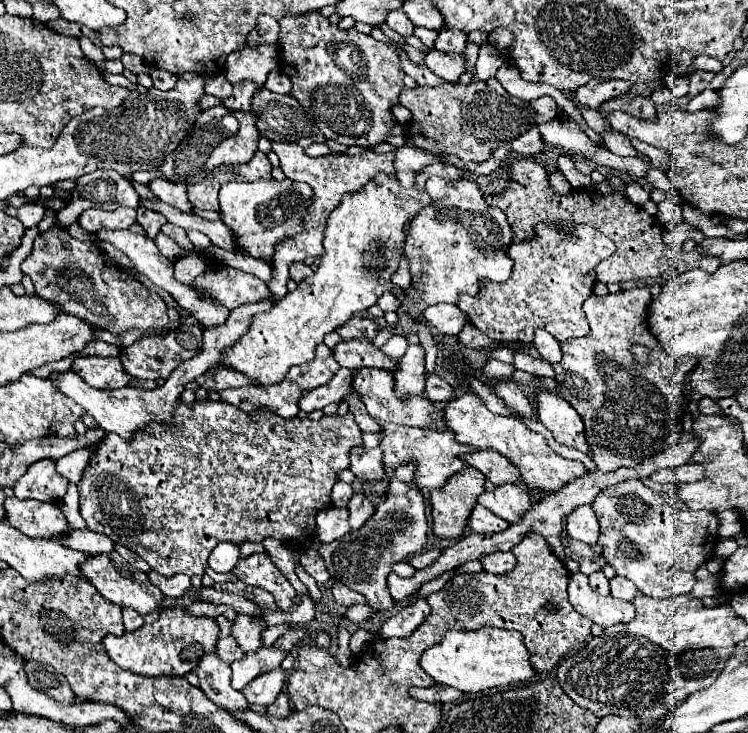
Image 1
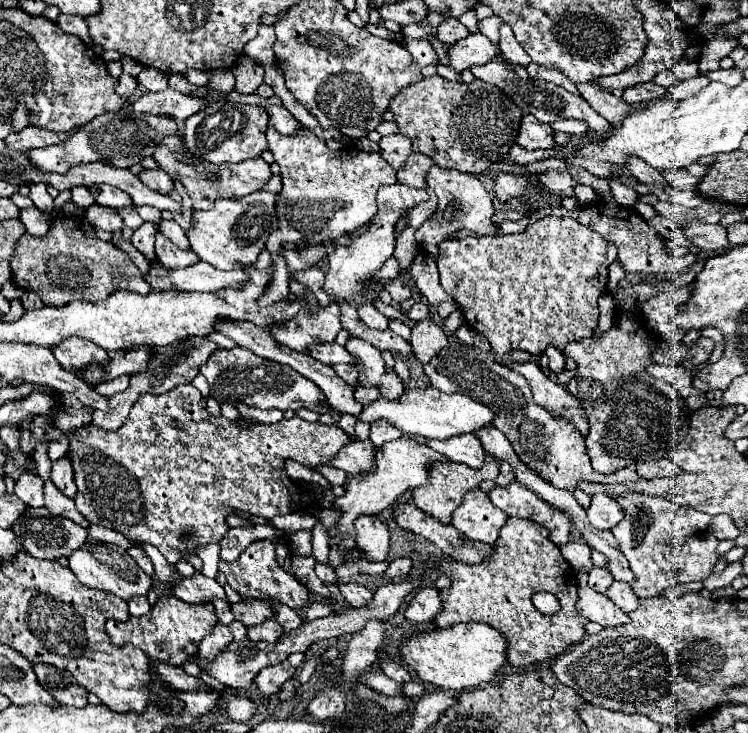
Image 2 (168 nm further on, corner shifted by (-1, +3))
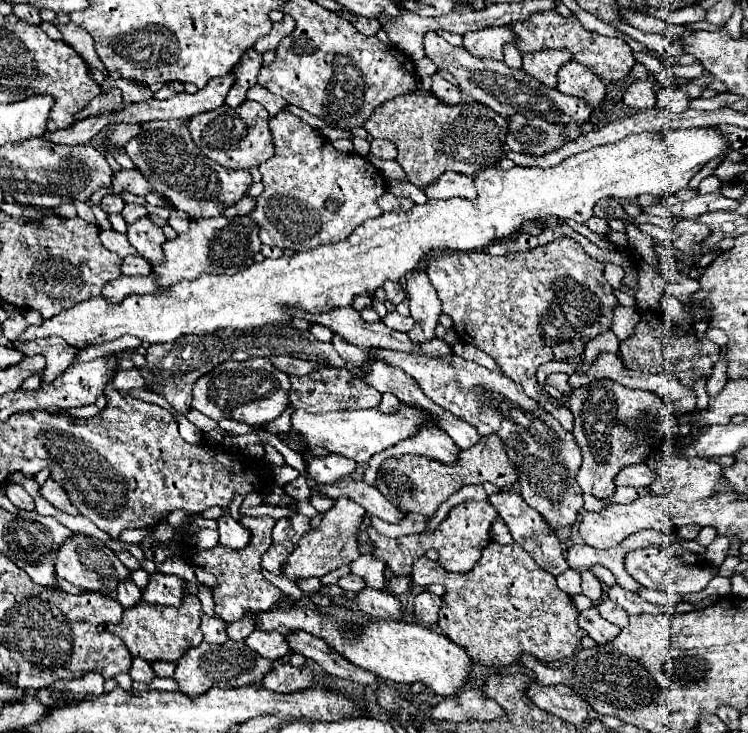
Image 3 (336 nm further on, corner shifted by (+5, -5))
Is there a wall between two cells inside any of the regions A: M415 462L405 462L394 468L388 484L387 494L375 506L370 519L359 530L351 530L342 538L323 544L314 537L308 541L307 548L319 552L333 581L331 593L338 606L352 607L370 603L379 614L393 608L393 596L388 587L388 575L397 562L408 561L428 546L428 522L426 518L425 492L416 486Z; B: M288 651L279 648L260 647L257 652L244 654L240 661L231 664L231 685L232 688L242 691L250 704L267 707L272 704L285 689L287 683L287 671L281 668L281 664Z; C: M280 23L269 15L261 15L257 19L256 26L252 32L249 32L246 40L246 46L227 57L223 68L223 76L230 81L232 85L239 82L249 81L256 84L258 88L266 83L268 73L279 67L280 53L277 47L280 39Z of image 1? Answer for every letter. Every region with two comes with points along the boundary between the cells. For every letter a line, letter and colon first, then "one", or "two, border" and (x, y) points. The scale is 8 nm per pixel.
A: two, border (333, 581), (337, 580), (358, 591), (367, 602)
B: two, border (280, 667), (275, 667), (254, 677), (240, 690)
C: two, border (275, 44), (273, 42), (263, 42), (256, 46), (246, 45)

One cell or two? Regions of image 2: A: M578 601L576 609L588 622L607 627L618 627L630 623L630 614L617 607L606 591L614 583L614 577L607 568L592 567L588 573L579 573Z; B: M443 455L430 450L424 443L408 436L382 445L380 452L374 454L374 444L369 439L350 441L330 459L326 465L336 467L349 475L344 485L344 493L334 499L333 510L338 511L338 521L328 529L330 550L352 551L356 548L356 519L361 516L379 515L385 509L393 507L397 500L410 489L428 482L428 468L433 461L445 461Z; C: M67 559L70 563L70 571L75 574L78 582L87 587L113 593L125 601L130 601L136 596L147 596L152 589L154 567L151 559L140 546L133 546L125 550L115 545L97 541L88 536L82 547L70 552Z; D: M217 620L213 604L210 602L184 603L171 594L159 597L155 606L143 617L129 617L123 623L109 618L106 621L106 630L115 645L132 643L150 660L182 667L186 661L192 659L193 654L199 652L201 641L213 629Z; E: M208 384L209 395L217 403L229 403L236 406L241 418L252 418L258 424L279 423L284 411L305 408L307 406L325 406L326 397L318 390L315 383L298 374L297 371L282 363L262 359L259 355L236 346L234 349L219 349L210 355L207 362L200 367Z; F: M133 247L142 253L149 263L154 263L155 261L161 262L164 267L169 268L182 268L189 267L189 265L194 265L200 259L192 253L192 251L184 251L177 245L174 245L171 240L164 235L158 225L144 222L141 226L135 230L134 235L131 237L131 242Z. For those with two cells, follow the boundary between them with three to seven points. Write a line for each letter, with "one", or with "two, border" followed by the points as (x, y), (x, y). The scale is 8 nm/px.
A: two, border (587, 573), (587, 584), (594, 590), (605, 594)
B: two, border (376, 454), (373, 465), (367, 472), (349, 477)
C: two, border (128, 550), (127, 552), (134, 562), (150, 577)
D: one
E: two, border (236, 406), (243, 404), (255, 406), (258, 409), (280, 409), (283, 412)
F: two, border (157, 225), (155, 227), (153, 243), (156, 260)

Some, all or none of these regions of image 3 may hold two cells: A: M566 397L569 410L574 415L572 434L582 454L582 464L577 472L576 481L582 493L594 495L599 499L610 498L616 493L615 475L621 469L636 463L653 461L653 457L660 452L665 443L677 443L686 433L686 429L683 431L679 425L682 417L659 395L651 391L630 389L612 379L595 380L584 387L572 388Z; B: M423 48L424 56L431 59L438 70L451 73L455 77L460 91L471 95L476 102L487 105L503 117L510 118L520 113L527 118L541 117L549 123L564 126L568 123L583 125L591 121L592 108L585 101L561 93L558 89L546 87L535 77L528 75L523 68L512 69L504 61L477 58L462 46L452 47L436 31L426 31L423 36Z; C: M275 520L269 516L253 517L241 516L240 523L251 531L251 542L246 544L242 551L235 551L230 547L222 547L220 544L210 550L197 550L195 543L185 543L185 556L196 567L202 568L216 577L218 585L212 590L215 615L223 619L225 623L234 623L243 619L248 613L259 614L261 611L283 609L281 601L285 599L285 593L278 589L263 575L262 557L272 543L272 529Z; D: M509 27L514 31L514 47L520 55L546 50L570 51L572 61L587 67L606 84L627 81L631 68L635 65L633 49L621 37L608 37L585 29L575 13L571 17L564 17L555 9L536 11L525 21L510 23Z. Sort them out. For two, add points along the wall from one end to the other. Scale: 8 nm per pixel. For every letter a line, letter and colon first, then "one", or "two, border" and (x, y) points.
A: one
B: one
C: one
D: one

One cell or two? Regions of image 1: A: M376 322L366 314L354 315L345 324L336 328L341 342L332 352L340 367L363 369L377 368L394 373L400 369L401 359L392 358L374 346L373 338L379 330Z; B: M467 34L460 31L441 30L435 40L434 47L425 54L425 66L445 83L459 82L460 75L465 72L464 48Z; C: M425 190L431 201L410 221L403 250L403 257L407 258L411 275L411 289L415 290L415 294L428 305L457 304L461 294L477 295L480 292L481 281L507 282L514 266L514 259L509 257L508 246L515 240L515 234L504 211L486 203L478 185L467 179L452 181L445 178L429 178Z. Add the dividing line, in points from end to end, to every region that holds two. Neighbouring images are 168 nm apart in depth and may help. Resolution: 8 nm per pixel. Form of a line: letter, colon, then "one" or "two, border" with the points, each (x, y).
A: two, border (342, 340), (354, 337), (365, 337), (372, 340)
B: two, border (433, 49), (438, 49), (441, 52), (462, 53)
C: one

